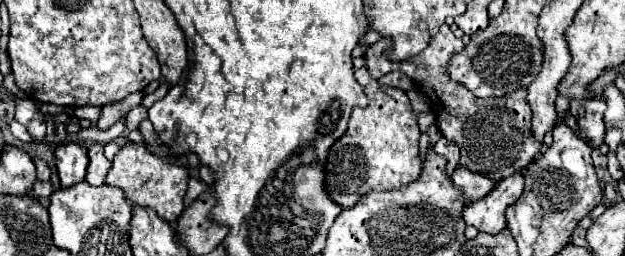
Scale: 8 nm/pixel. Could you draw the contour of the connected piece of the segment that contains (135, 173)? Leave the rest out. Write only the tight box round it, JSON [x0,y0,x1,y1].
[105,142,189,224]

